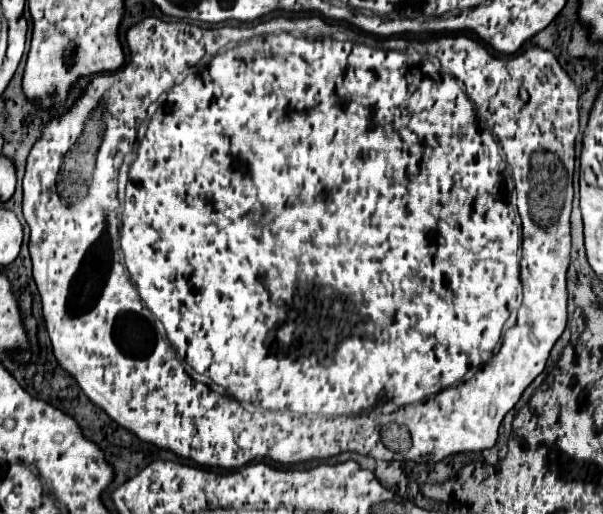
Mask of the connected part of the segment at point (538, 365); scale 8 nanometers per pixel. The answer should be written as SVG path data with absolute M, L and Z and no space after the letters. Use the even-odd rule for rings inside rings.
M280 16L280 17L275 17L275 18L271 18L271 19L268 19L268 20L264 20L264 21L262 21L262 22L260 22L260 23L259 23L259 24L257 24L257 25L253 25L253 26L248 26L248 25L244 25L244 27L240 27L240 26L229 26L229 25L226 25L226 26L222 26L222 28L219 28L219 29L218 29L218 28L214 28L214 30L212 30L212 29L209 29L209 28L199 28L199 26L195 26L195 24L187 24L187 22L163 22L163 20L157 20L157 18L145 18L145 20L143 20L143 22L139 22L139 24L135 24L135 26L133 26L133 28L131 28L131 30L129 30L129 32L127 32L127 44L129 44L129 50L131 50L131 62L129 62L129 64L127 64L127 66L125 66L125 68L123 68L123 70L121 70L121 72L115 72L115 74L99 74L99 76L95 76L95 78L93 78L93 80L91 80L91 84L89 84L89 88L87 88L87 92L85 92L85 94L83 94L83 96L81 96L81 100L77 100L77 102L75 102L75 104L73 104L73 108L69 108L69 112L67 112L67 114L63 114L63 116L61 116L61 118L55 118L55 120L51 120L51 122L49 122L49 124L47 124L47 126L45 126L45 128L43 128L43 136L41 136L41 140L39 140L39 142L35 142L35 146L33 146L33 150L31 150L31 154L29 154L29 158L27 158L27 172L25 172L25 178L23 178L23 216L25 216L25 220L27 220L27 224L29 224L29 228L31 228L31 238L29 238L29 254L31 254L31 260L33 260L33 278L35 278L35 282L37 282L37 288L39 288L39 294L41 294L41 302L43 302L43 308L45 308L45 314L43 314L43 318L45 318L45 326L47 326L47 332L49 332L49 338L51 338L51 346L53 346L53 354L55 354L55 358L57 358L57 362L59 362L59 366L61 366L61 368L63 368L63 370L65 370L65 372L69 372L69 374L71 374L71 376L73 376L73 378L75 378L75 380L77 380L77 382L79 382L79 384L81 384L81 390L83 390L83 392L85 392L85 394L87 394L87 396L89 396L89 400L91 400L91 402L93 402L93 404L97 404L97 406L101 406L101 408L103 408L103 410L105 410L105 412L107 412L107 414L109 414L109 416L111 416L111 418L113 418L113 420L115 420L115 422L117 422L117 424L119 424L119 426L123 426L123 428L127 428L127 430L131 430L131 432L133 432L133 434L137 434L137 436L139 436L139 438L141 438L141 440L145 440L145 442L149 442L149 444L155 444L155 446L159 446L159 448L165 448L165 450L171 450L171 452L173 452L173 454L177 454L177 456L181 456L181 458L189 458L189 460L193 460L193 462L197 462L197 464L201 464L201 466L209 466L209 468L227 468L227 470L233 470L233 468L243 468L243 466L245 466L245 464L249 464L249 462L263 462L263 460L271 460L271 462L275 462L275 464L281 464L281 466L293 466L293 464L299 464L299 462L311 462L311 460L325 460L325 458L331 458L331 456L337 456L337 454L341 454L341 452L357 452L357 454L363 454L363 456L371 456L371 458L375 458L375 460L413 460L413 462L441 462L441 460L443 460L443 458L447 458L447 456L451 456L451 454L459 454L459 452L481 452L481 450L487 450L487 448L493 448L493 446L495 446L495 440L497 440L497 432L499 432L499 426L501 426L501 422L503 422L503 418L505 418L505 414L507 414L507 412L509 412L509 410L511 410L511 408L513 408L513 406L515 406L515 404L517 404L517 402L519 402L519 398L521 398L521 394L523 394L523 390L525 390L525 388L527 388L527 386L529 386L529 384L531 384L531 382L533 382L533 380L535 380L535 378L537 378L537 376L539 376L539 374L541 374L541 372L543 372L543 370L545 370L545 364L547 364L547 358L549 358L549 352L551 352L551 348L553 348L553 344L555 344L555 342L557 342L557 340L559 340L559 336L561 336L561 334L563 334L563 330L565 330L565 324L567 324L567 288L565 288L565 276L567 276L567 266L569 266L569 250L571 250L571 236L569 236L569 214L571 214L571 200L573 200L573 188L571 188L571 178L573 178L573 168L575 168L575 140L577 140L577 134L579 134L579 114L577 114L577 98L579 98L579 92L577 92L577 88L575 88L575 84L573 84L573 80L571 80L571 78L569 78L569 76L567 76L567 72L565 72L565 70L563 70L563 68L561 68L561 64L559 64L559 62L557 62L557 58L555 58L555 56L553 56L553 54L551 54L551 52L545 52L545 50L543 50L543 48L537 48L537 46L535 46L535 48L529 48L529 50L525 50L525 52L523 52L523 54L521 54L521 56L511 56L511 58L495 58L495 56L491 56L491 54L489 54L489 52L487 52L487 48L485 48L485 46L481 46L481 44L477 44L477 42L475 42L475 40L471 40L471 38L467 38L467 36L441 36L441 38L435 38L435 40L427 40L427 42L421 42L421 40L399 40L399 44L395 44L395 46L397 46L397 48L375 48L375 46L367 46L367 44L353 44L353 42L349 42L349 40L347 40L347 42L341 42L341 40L333 40L333 38L309 38L309 36L314 36L314 37L319 37L319 36L320 36L320 37L323 37L323 36L327 36L327 34L333 34L333 32L335 32L335 26L331 26L331 24L332 24L332 23L329 23L329 22L327 22L327 21L325 21L325 20L323 20L323 19L321 19L321 18L319 18L319 17L293 17L293 18L292 18L292 19L291 19L291 18L287 18L287 17L283 17L283 16ZM413 42L419 42L419 44L421 44L421 52L409 52L409 48L411 48L411 44L413 44ZM165 92L167 92L167 102L165 102L165 104L163 104L163 106L161 106L161 108L159 108L159 110L157 110L157 112L155 112L155 116L153 116L153 118L151 118L151 120L149 120L149 126L147 126L147 138L143 138L143 140L141 140L141 144L139 144L139 146L137 146L137 158L135 158L135 162L133 162L133 164L131 164L131 170L129 170L129 190L127 190L127 196L125 196L125 212L123 212L123 230L121 230L121 234L119 234L119 228L117 228L117 226L121 226L121 204L119 204L119 190L117 190L117 178L119 178L119 168L121 168L121 164L123 164L123 158L125 158L125 154L129 154L129 152L131 152L131 150L133 150L133 146L135 146L135 140L137 140L137 128L139 128L139 126L141 126L141 124L143 124L143 122L145 122L145 120L147 120L147 108L149 108L149 104L153 104L153 102L155 102L155 100L157 100L157 98L159 98L159 96L161 96L161 94L165 94ZM97 108L103 108L103 110L105 110L105 134L103 134L103 142L101 142L101 146L99 146L99 152L97 152L97 162L95 162L95 172L93 172L93 178L91 178L91 184L89 184L89 188L87 188L87 194L85 194L85 196L83 196L83 198L81 198L81 200L77 200L77 202L73 202L73 204L69 204L69 202L65 202L65 200L63 200L63 198L61 198L61 196L59 196L59 192L57 192L57 188L55 188L55 186L57 186L57 174L59 174L59 168L61 168L61 162L63 162L63 156L65 156L65 154L67 154L67 152L69 152L69 150L71 150L71 146L75 146L75 144L77 144L77 142L79 142L79 138L81 138L81 136L83 136L83 128L85 128L85 122L87 122L87 120L89 120L89 116L91 116L91 114L93 114L93 110L97 110ZM510 189L511 189L511 190L512 190L512 189L514 189L514 190L515 190L515 191L516 191L516 193L517 193L517 204L516 204L516 207L517 207L517 211L518 211L518 214L519 214L519 216L520 216L520 218L521 218L521 228L523 228L523 256L521 256L521 278L520 278L520 263L519 263L519 248L521 248L521 236L519 236L519 226L517 226L517 224L515 224L515 210L513 210L513 208L511 208L511 204L509 204L509 191L510 191ZM121 248L123 248L123 252L125 252L125 266L127 266L127 270L129 270L129 276L131 276L131 280L133 280L133 282L131 282L131 280L129 280L129 278L127 278L127 270L125 270L125 266L123 266L123 262L121 262L121 260L119 260L119 258L123 258L123 252L121 252ZM521 282L522 282L522 286L523 286L523 301L522 301L522 302L521 302L521 306L519 306L519 305L520 305L520 303L519 303L519 301L518 301L518 298L519 298L519 290L521 290ZM141 300L143 300L143 302L145 302L145 304L147 304L147 308L149 308L149 310L151 310L151 312L153 312L153 314L155 314L155 316L157 316L157 318L159 318L159 320L161 320L161 322L163 322L163 326L165 326L165 332L167 332L167 338L169 338L169 340L171 340L171 344L173 344L173 346L175 346L175 350L177 350L177 354L179 354L179 358L181 358L181 360L185 360L185 364L187 364L187 366L191 366L191 368L193 368L193 370L195 370L195 372L199 372L199 374L205 374L205 376L207 376L207 378L211 378L211 380L213 380L213 384L217 384L217 386L221 386L221 388L225 388L225 394L217 394L217 392L211 392L211 388L209 388L209 386L205 386L205 384L201 384L201 382L195 382L195 380L193 380L193 378L191 378L191 376L189 376L189 374L187 374L187 370L185 370L185 364L183 364L183 362L181 362L181 360L179 360L179 358L177 358L177 356L175 356L175 352L173 352L173 348L171 348L171 346L169 346L169 342L167 342L167 340L165 340L165 336L161 336L161 334L159 334L159 330L157 330L157 328L155 328L155 322L153 322L153 316L149 316L149 314L141 314L141 312L143 312L143 302L141 302ZM518 307L519 307L519 312L517 312L517 324L515 324L515 326L513 326L513 328L509 328L509 330L507 330L507 332L505 332L505 334L503 334L503 342L501 342L501 348L499 348L499 352L497 352L497 354L493 354L493 348L495 348L495 344L497 344L497 340L499 340L499 336L501 336L501 330L503 330L503 324L505 324L505 320L507 320L507 318L509 318L509 314L511 314L511 310L516 310L516 309L518 309ZM479 366L483 366L483 368L481 368L481 372L477 372L477 374L475 374L475 376L473 376L473 378L471 378L471 380L467 380L467 384L463 384L463 382L461 382L461 384L457 384L457 386L451 386L451 384L455 384L455 382L459 382L459 380L461 380L461 378L463 378L463 376L465 376L465 372L467 372L467 370L469 370L469 368L479 368ZM381 402L389 402L389 404L394 404L394 405L395 405L395 406L401 406L401 408L395 408L395 410L393 410L393 412L389 412L389 414L385 414L385 412L375 412L375 410L373 410L373 408L377 408L377 404L381 404Z

